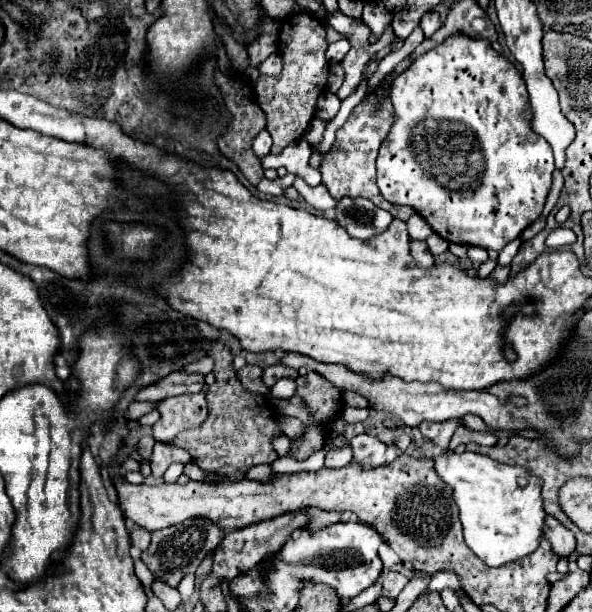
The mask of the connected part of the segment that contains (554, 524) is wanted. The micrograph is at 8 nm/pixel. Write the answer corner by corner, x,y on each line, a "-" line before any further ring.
547,515
543,525
545,525
545,535
551,541
553,551
559,557
569,557
569,553
575,549
573,533
567,527
563,527
563,523
559,519
555,519
553,515

